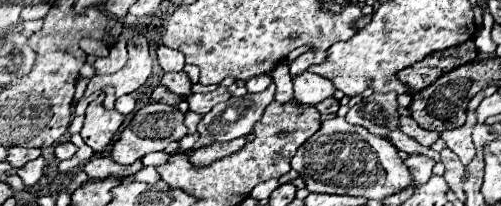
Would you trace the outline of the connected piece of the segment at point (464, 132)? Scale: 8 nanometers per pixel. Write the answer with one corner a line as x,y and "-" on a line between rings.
468,112
466,114
466,124
454,130
446,130
442,132
442,140
446,142
446,146
460,158
460,162
464,166
468,166
476,154
474,144
472,144
472,130
476,126
476,112

